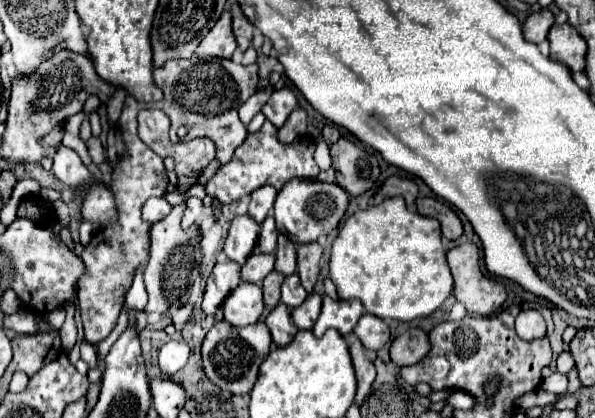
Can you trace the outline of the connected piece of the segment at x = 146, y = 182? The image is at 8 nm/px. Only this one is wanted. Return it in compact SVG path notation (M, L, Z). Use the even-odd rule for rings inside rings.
M126 99L122 115L118 119L118 129L128 147L128 153L124 155L122 161L128 163L130 171L112 173L112 181L110 181L110 191L114 195L118 217L114 223L108 223L102 231L98 231L82 253L86 273L78 283L80 285L78 303L80 303L82 323L84 323L84 335L86 335L86 341L90 343L102 341L114 329L122 303L124 303L124 295L128 293L132 285L134 273L140 265L146 265L148 255L150 255L152 223L144 221L142 205L150 197L164 197L166 187L168 187L168 173L166 173L163 159L140 141L136 127L138 127L136 119L128 119L128 99Z

